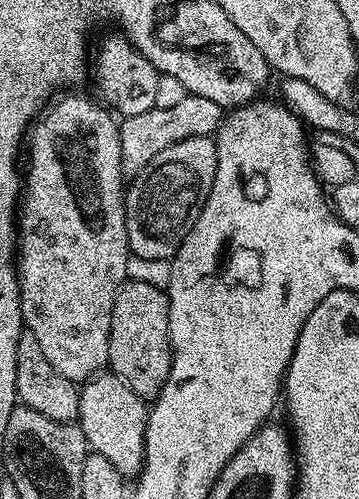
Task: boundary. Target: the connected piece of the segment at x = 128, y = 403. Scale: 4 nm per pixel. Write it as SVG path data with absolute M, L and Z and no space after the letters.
M103 371L91 377L89 381L81 386L78 394L77 424L81 425L84 431L87 446L93 452L104 455L104 459L108 459L108 463L112 463L112 467L116 467L116 471L120 471L120 475L124 478L137 478L142 471L147 416L147 402L143 398L138 397L136 391L132 391L132 387L128 387L128 383L120 380L115 373Z

